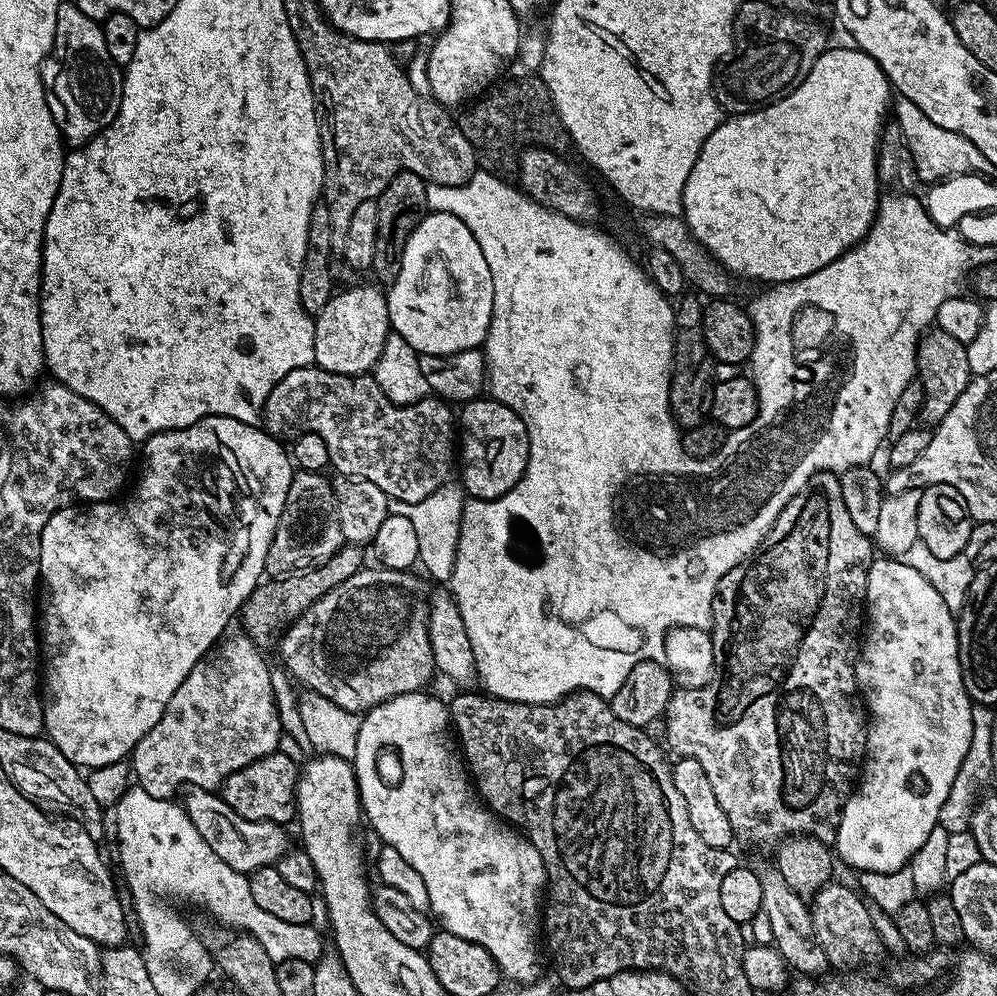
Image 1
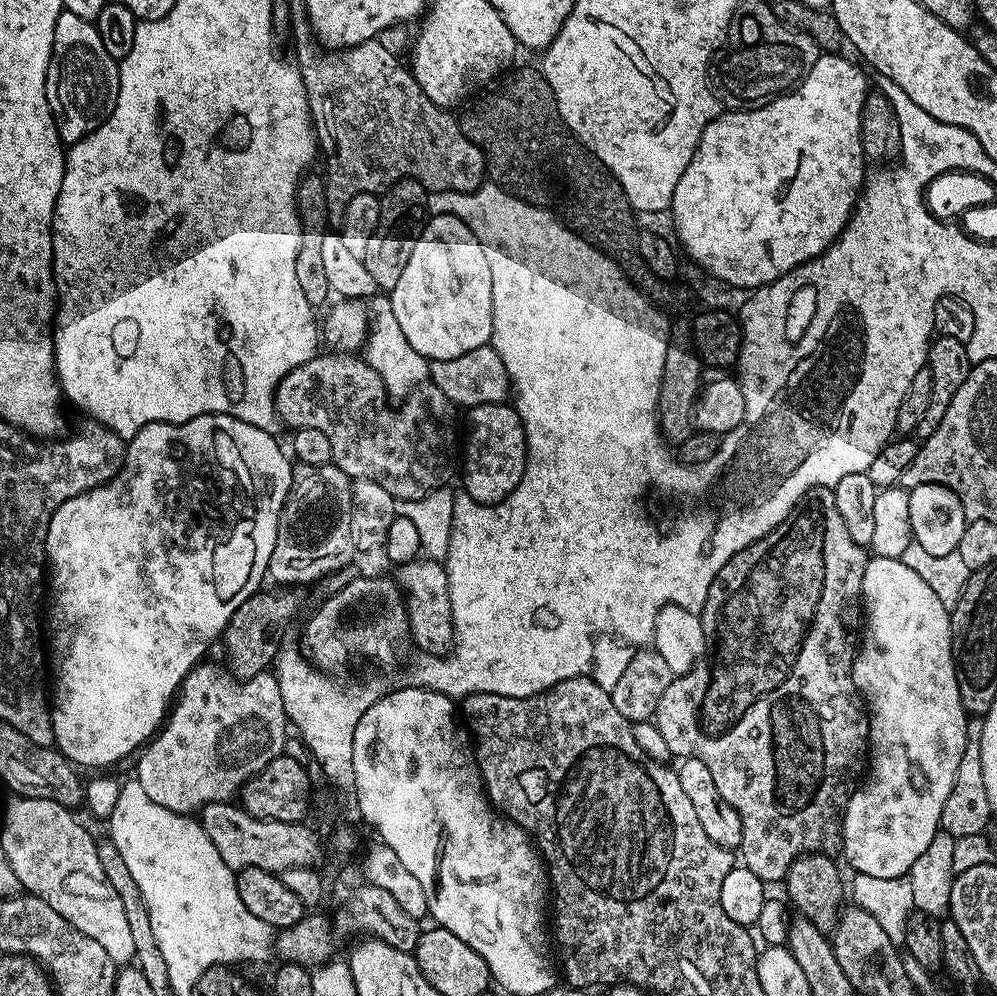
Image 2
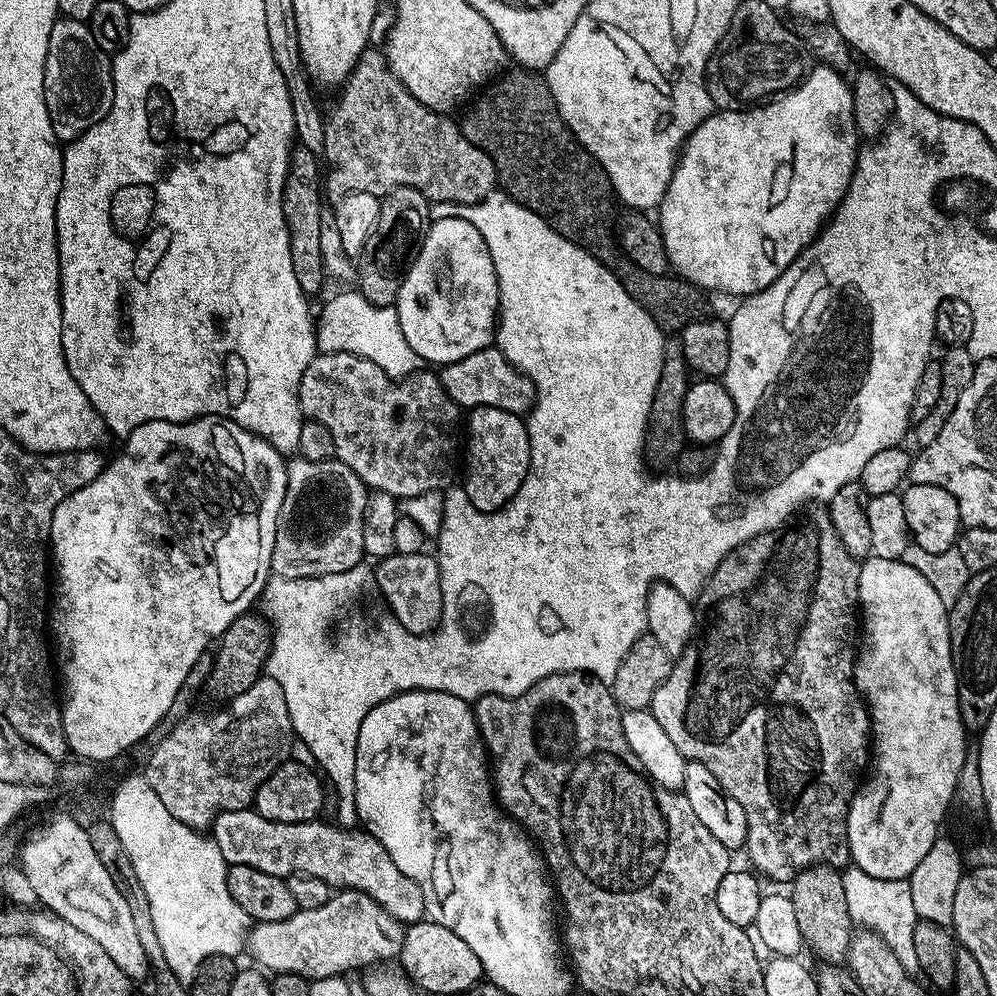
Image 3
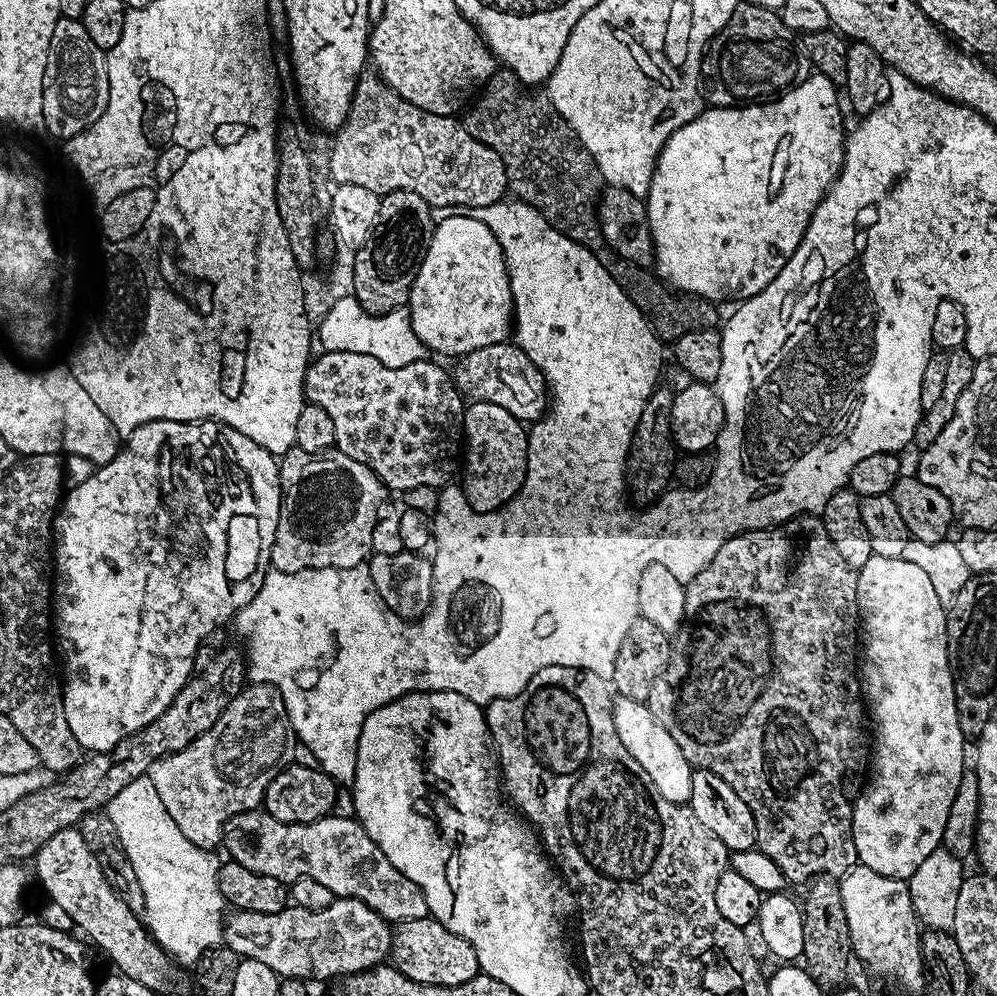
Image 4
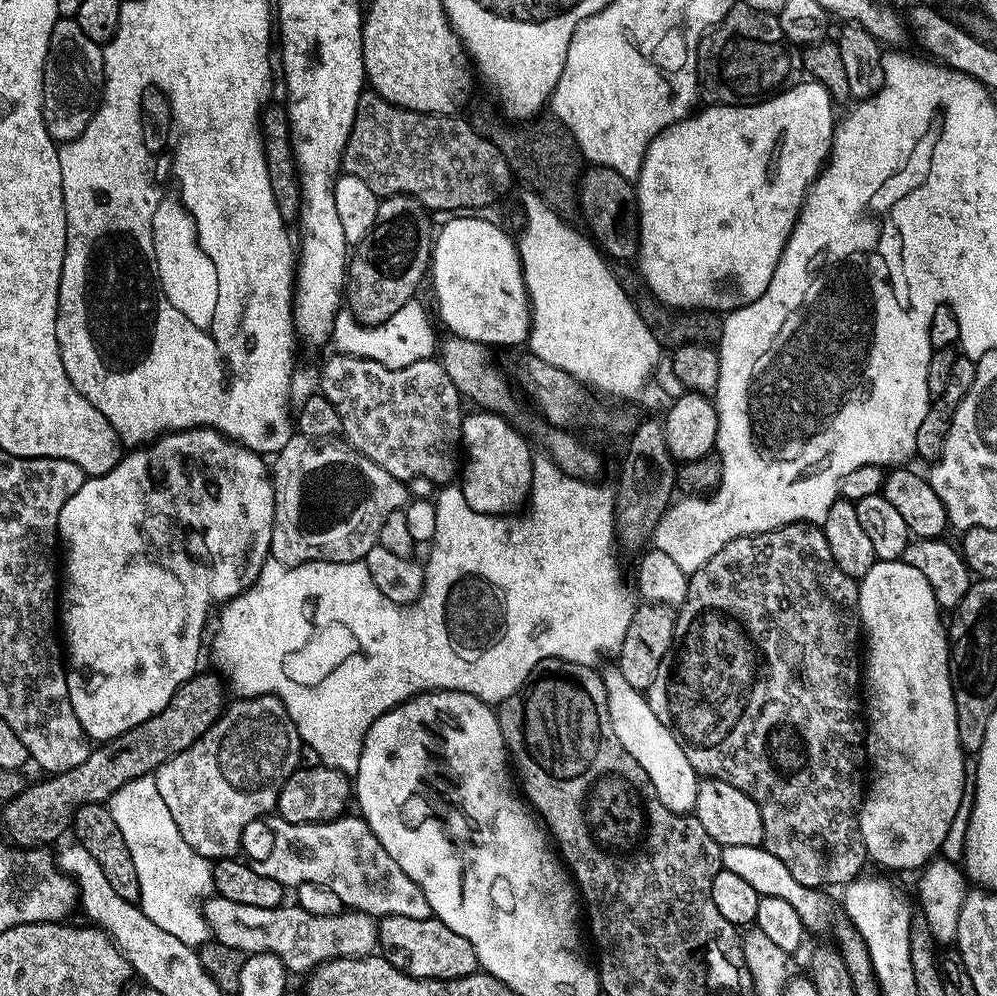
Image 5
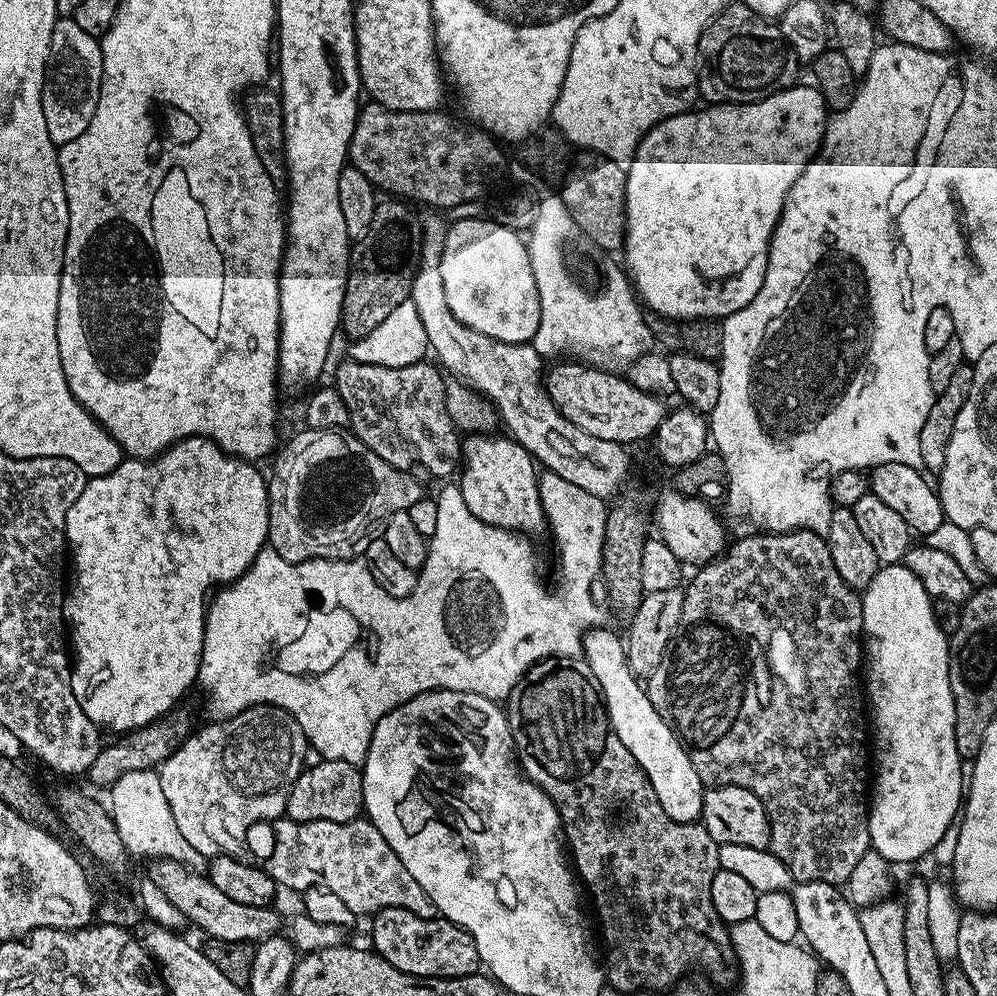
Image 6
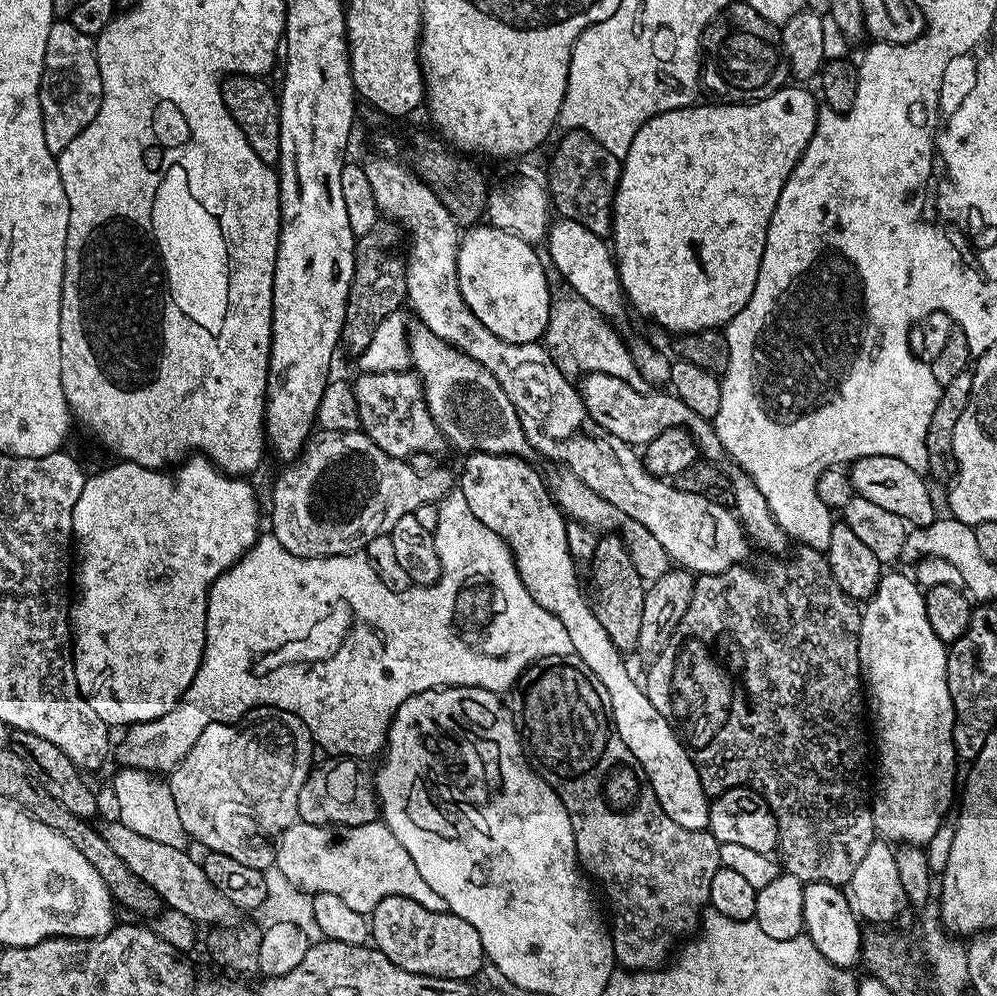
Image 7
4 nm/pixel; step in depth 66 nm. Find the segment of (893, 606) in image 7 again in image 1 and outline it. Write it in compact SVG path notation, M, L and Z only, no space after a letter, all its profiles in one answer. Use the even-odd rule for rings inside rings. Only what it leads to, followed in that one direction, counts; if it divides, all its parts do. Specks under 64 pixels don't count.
M898 558L873 559L868 571L868 594L866 597L866 631L862 636L862 643L858 648L856 661L856 686L864 701L868 722L868 748L864 751L862 775L849 796L846 806L842 810L842 818L838 826L838 834L834 845L834 852L861 872L896 872L909 863L912 855L918 850L930 832L939 825L942 802L946 802L946 794L950 794L950 786L954 786L954 774L958 774L958 766L962 766L962 758L966 758L966 750L970 750L970 734L972 733L972 706L971 698L966 694L962 682L962 670L958 658L958 638L956 637L956 616L953 609L946 606L942 594L918 574L910 566L906 566Z

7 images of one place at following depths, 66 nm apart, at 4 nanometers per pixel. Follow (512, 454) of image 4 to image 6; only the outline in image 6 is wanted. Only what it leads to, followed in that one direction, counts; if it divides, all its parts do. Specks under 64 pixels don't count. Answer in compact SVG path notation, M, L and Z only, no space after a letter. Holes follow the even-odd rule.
M468 434L463 437L458 487L474 518L529 538L535 537L535 532L545 531L538 465L520 443L507 435Z

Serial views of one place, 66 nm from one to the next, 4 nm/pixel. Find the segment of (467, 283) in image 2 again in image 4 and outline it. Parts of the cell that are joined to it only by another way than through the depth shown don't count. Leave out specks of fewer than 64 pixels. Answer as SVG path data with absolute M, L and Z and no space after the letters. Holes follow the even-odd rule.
M448 214L432 230L432 241L422 258L406 311L421 345L432 352L459 358L482 346L505 343L514 328L514 309L508 267L498 238L470 214Z

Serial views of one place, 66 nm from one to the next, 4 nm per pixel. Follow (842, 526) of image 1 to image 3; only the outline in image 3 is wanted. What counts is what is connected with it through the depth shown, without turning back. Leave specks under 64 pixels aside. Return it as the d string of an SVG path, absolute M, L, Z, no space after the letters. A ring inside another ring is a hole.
M823 503L805 504L796 519L779 528L773 528L770 532L758 534L745 544L740 544L734 551L729 552L726 559L714 570L714 574L708 577L703 592L694 600L698 635L694 642L684 649L682 655L675 657L666 682L662 682L658 690L654 690L654 698L650 705L658 726L666 730L670 742L678 746L685 761L706 766L706 770L710 770L710 774L714 774L714 778L722 782L722 790L726 790L726 794L730 794L730 798L735 798L741 804L742 810L746 810L748 823L746 853L748 852L749 858L752 859L751 867L772 880L785 882L795 880L801 870L815 864L829 864L832 868L843 869L849 863L848 808L852 805L852 797L858 791L860 771L864 767L867 769L870 764L868 710L856 690L854 679L854 665L858 659L860 564L857 557L851 556L846 546L842 546L842 538L838 538L838 530L834 530L830 514Z

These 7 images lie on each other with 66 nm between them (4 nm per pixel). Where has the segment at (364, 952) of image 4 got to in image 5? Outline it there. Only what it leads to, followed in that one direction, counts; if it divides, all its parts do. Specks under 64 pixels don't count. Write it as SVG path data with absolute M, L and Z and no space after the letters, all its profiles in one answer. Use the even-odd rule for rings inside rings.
M213 894L204 902L204 917L207 918L211 935L218 942L226 946L234 946L234 950L245 954L269 952L274 954L284 965L289 973L311 973L320 965L331 960L345 960L346 958L358 958L371 956L378 948L378 924L373 917L364 912L345 910L338 914L310 914L298 906L281 906L278 908L263 908L262 906L245 906L243 902L230 902L230 898Z

